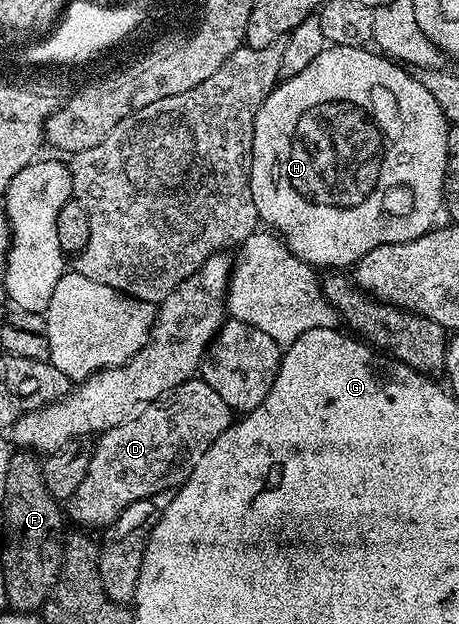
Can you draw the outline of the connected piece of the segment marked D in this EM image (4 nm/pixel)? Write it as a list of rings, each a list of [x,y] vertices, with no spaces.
[[[203,380],[184,382],[172,391],[170,396],[155,404],[145,405],[131,420],[105,430],[95,439],[90,468],[86,470],[86,480],[78,484],[78,492],[74,492],[74,496],[67,503],[67,517],[71,521],[73,518],[80,528],[107,528],[116,521],[122,511],[130,508],[130,504],[143,498],[152,498],[156,494],[175,491],[187,480],[190,472],[194,472],[194,464],[202,460],[210,444],[214,444],[214,440],[218,440],[218,436],[222,436],[222,432],[226,432],[226,428],[231,426],[233,421],[234,411],[214,392],[210,384]]]

